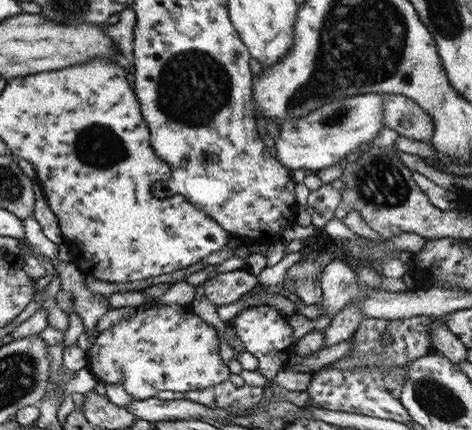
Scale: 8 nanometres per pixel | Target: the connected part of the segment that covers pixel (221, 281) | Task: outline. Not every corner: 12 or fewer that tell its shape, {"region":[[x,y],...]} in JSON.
{"region":[[240,268],[217,273],[202,285],[218,307],[249,294],[256,275]]}

